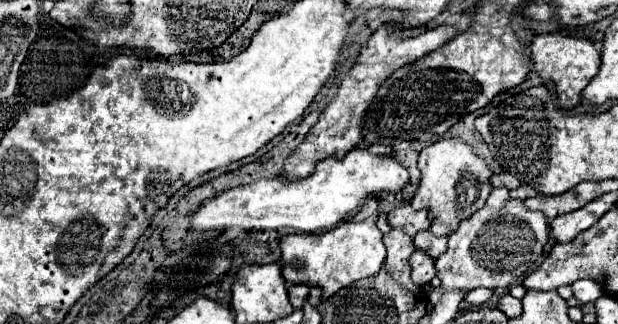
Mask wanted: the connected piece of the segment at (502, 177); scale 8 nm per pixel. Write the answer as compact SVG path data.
M502 172L502 174L494 174L494 176L490 178L490 184L492 184L492 188L504 186L504 188L512 190L512 188L518 188L518 186L520 186L520 180L514 178L514 176L508 174L508 172Z

